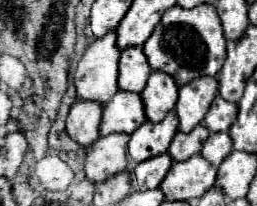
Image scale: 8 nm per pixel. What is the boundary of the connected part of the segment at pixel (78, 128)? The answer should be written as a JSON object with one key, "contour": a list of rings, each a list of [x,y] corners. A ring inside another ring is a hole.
{"contour":[[[77,100],[67,116],[67,134],[81,146],[89,146],[99,138],[103,106],[91,100]]]}

